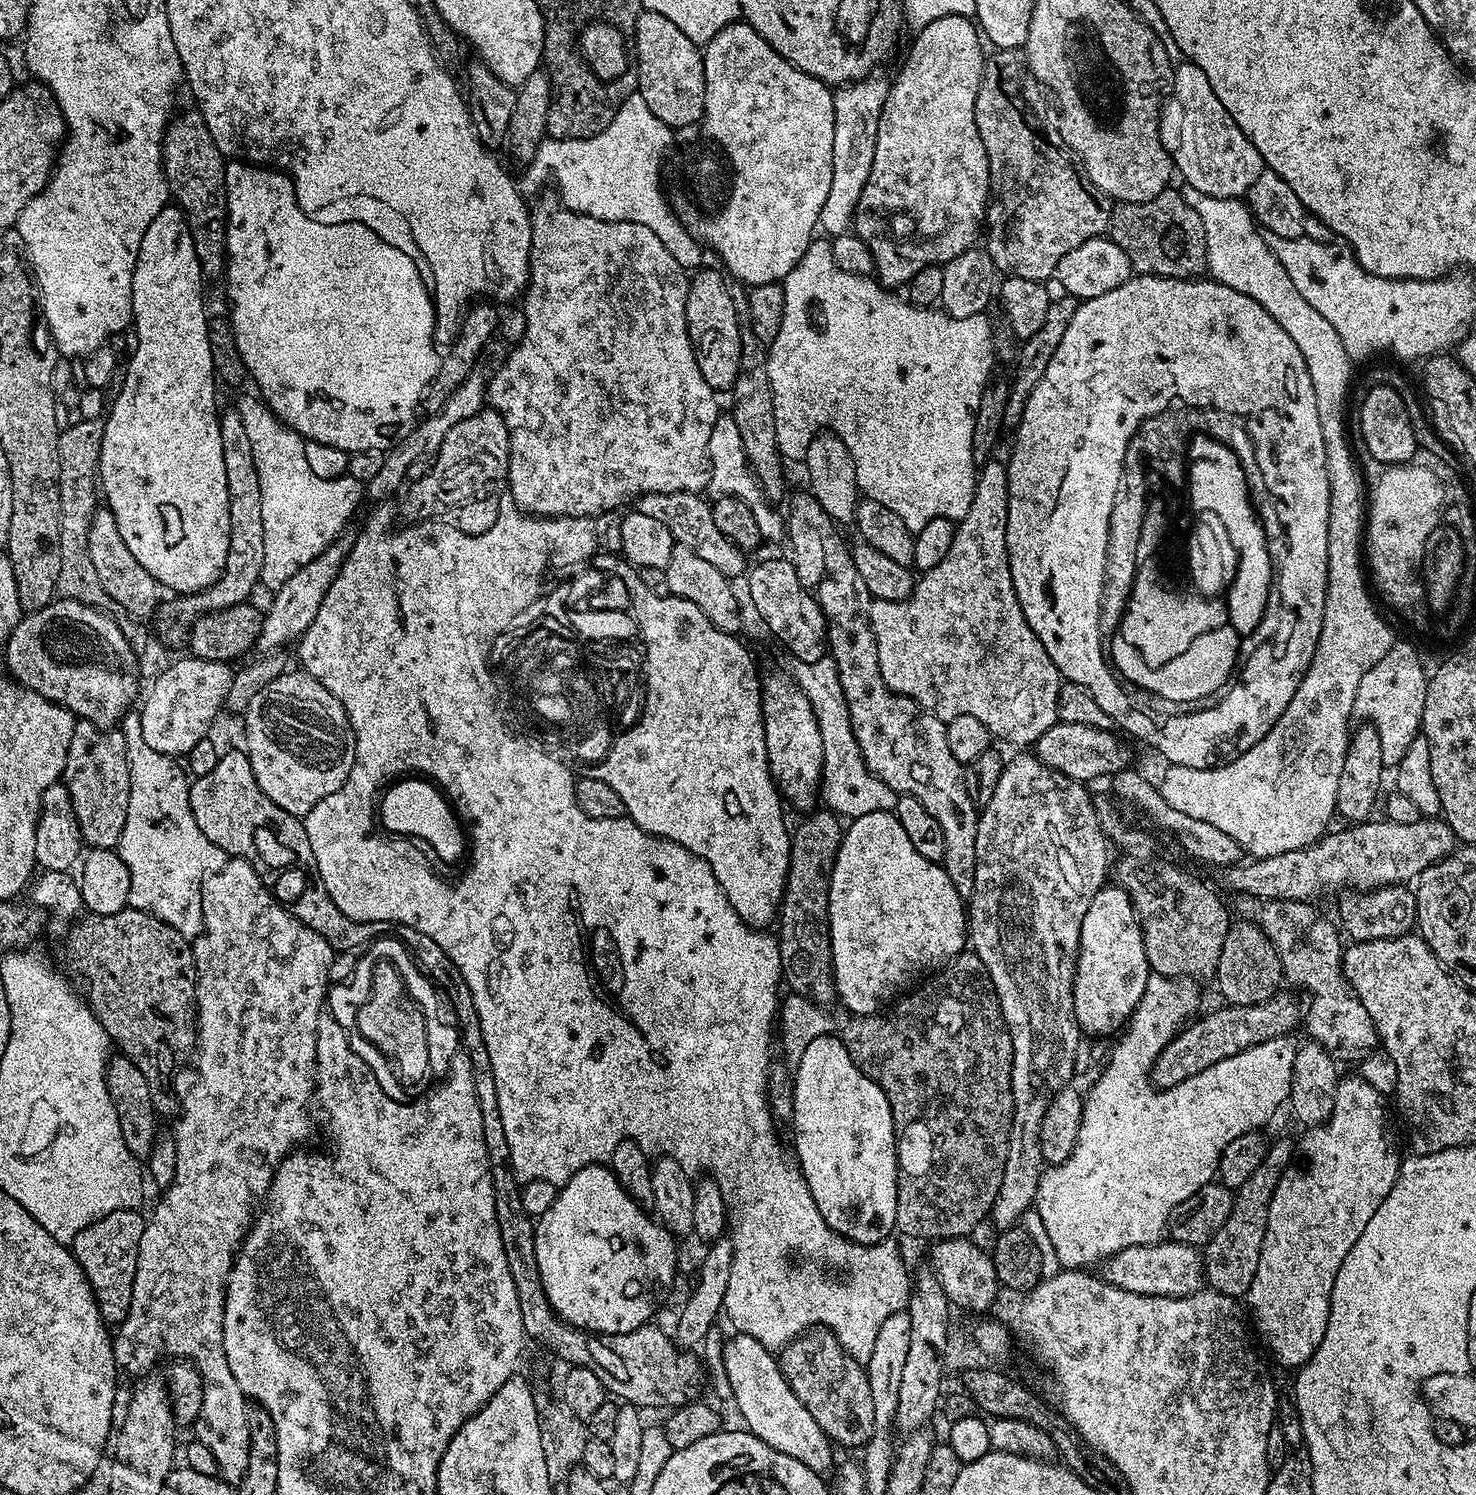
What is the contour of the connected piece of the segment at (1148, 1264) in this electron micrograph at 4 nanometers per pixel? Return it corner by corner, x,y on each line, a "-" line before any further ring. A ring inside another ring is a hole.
1161,1242
1130,1246
1103,1261
1102,1279
1134,1294
1147,1296
1193,1296
1205,1287
1204,1261
1193,1245

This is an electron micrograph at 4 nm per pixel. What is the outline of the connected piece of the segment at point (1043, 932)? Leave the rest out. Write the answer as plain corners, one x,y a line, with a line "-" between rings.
1035,755
1016,756
1005,763
1002,774
998,778
998,786
992,788
992,797
983,805
976,821
976,869
974,870
974,890
966,904
966,919
968,922
967,935
970,937
971,951
986,966
986,970
992,979
994,990
998,994
1000,1009
1004,1015
1006,1026
1010,1030
1012,1039
1012,1097
1014,1098
1014,1114
1012,1115
1012,1129
1010,1130
1010,1146
1006,1154
1006,1170
1002,1174
1002,1186
1000,1197
992,1203
990,1213
991,1223
997,1224
997,1229
1011,1228
1035,1205
1038,1186
1040,1185
1040,1173
1044,1171
1044,1155
1040,1145
1040,1131
1046,1110
1052,1105
1053,1098
1060,1091
1069,1087
1075,1070
1075,1056
1082,1048
1082,1033
1080,1024
1074,1014
1074,998
1072,997
1072,980
1076,977
1076,954
1080,951
1080,931
1082,930
1082,918
1086,910
1090,910
1090,902
1098,890
1105,887
1104,875
1109,875
1110,860
1108,864
1109,841
1100,828
1096,817
1096,811
1092,805
1092,796
1087,792
1085,785
1079,780
1072,780
1066,774
1055,772
1048,768

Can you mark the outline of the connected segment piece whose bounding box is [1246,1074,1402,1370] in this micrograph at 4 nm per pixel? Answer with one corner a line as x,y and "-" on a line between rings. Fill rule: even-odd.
1359,1074
1345,1080
1343,1077
1336,1085
1332,1117
1327,1124
1312,1126
1305,1131
1308,1133
1304,1136
1304,1149
1298,1152
1298,1170
1288,1169
1272,1195
1262,1254
1258,1258
1258,1270
1254,1270
1254,1282
1250,1282
1246,1303
1252,1307
1255,1335
1264,1339
1273,1358
1284,1368
1299,1369
1308,1363
1314,1350
1318,1350
1330,1318
1334,1278
1338,1278
1346,1254
1350,1254
1358,1238
1362,1238
1366,1222
1374,1218
1374,1210
1382,1206
1400,1173
1402,1155
1396,1145
1396,1136
1388,1125
1384,1104
1385,1096

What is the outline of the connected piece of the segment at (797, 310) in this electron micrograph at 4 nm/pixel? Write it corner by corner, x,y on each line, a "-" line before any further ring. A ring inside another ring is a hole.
813,239
809,243
808,248
804,252
804,256
794,266
794,270
790,270
790,274
784,277
782,287
784,289
784,311
780,313
780,325
776,331
776,335
772,337
770,343
766,348
766,359
763,361
762,367
764,375
768,378
768,390
772,393
772,421
774,422
774,430
776,431
776,445
780,451
781,457
785,461
796,460
799,461
803,457
804,449
808,446
808,441
821,430
827,430
837,436
841,440
852,459
852,466
854,474
856,475
856,487
867,499
878,502
882,506
886,506
886,510
890,510
894,514
898,514
898,518
908,528
909,532
915,534
922,530
922,526
926,526
926,522
930,522
934,518
946,518
953,522
959,522
966,514
966,510
970,510
970,502
972,495
976,493
976,477
978,475
977,469
972,469
974,465
974,449
972,447
972,431
976,425
976,409
980,407
980,398
985,395
986,388
984,383
988,380
988,371
992,368
992,342
990,340
990,332
988,330
987,315
981,314
979,316
971,316
970,318
954,318
947,316
943,310
937,310
935,307
931,308
915,308
912,304
900,300
891,291
885,290
871,275
860,275
858,273
848,273
835,264
832,258
832,245
827,239
819,240

